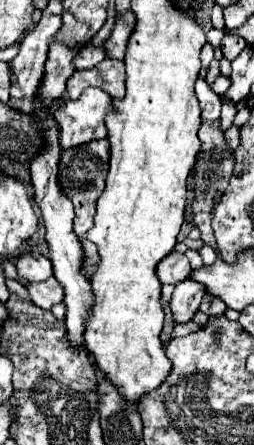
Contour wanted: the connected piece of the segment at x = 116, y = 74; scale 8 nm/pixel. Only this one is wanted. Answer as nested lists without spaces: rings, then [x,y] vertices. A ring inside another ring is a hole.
[[[104,59],[102,63],[98,63],[92,69],[86,71],[76,71],[70,79],[68,79],[68,95],[70,99],[78,99],[78,95],[86,89],[86,87],[100,87],[104,89],[110,97],[118,97],[122,99],[126,93],[126,73],[124,73],[124,61],[116,61],[116,59]]]

